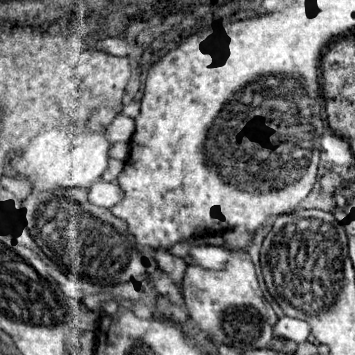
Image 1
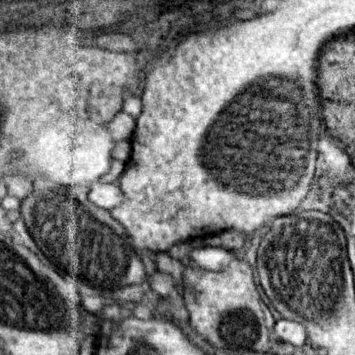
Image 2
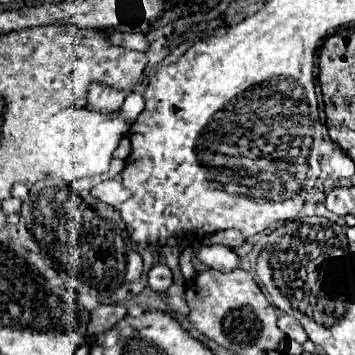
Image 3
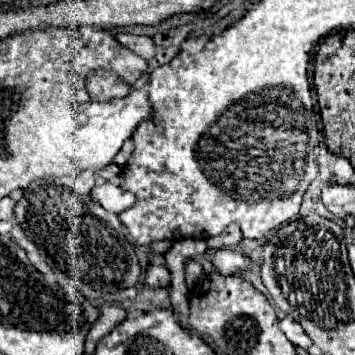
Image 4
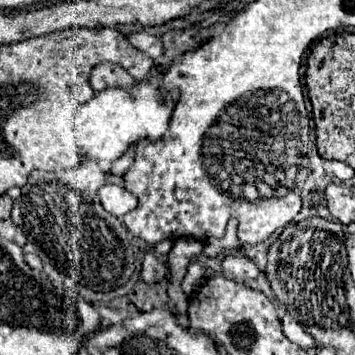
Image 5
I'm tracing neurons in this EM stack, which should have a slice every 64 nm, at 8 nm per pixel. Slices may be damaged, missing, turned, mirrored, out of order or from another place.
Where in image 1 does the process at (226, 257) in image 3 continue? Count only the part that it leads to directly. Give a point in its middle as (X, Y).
(213, 259)

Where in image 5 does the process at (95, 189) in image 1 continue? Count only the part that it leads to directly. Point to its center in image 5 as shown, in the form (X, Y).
(117, 201)

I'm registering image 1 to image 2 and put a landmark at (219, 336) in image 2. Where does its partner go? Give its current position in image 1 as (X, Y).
(223, 334)

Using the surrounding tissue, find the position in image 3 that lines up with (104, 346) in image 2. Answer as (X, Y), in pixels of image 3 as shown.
(99, 345)

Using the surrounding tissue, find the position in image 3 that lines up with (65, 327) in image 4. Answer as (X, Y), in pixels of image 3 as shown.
(61, 327)

